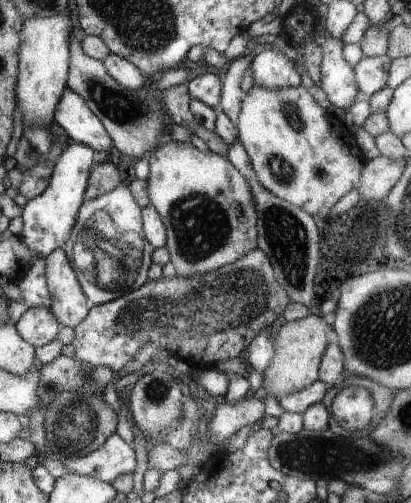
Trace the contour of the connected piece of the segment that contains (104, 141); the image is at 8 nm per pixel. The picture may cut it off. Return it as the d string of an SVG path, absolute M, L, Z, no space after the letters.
M69 88L55 110L54 121L64 129L70 141L86 144L95 153L116 153L111 135L82 96Z

